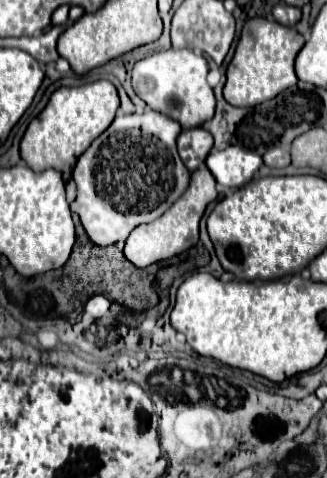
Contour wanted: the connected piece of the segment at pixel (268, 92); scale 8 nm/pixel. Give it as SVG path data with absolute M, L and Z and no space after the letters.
M264 17L250 19L242 29L234 59L226 71L228 79L224 85L224 99L234 107L250 107L274 99L280 91L296 85L298 77L294 73L294 59L302 47L304 37L296 29L284 27Z

